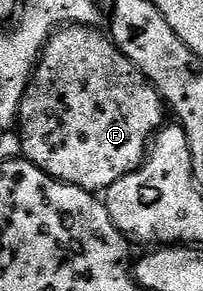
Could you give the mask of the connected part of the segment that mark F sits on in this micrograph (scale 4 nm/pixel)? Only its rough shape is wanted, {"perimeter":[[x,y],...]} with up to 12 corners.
{"perimeter":[[107,33],[44,45],[18,111],[23,157],[103,192],[166,122]]}

